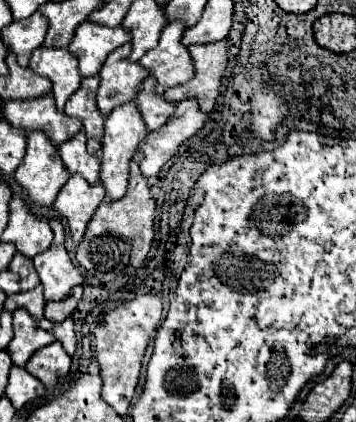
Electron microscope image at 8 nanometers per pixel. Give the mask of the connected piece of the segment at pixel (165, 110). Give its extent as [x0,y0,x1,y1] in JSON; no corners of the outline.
[135,77,177,131]

